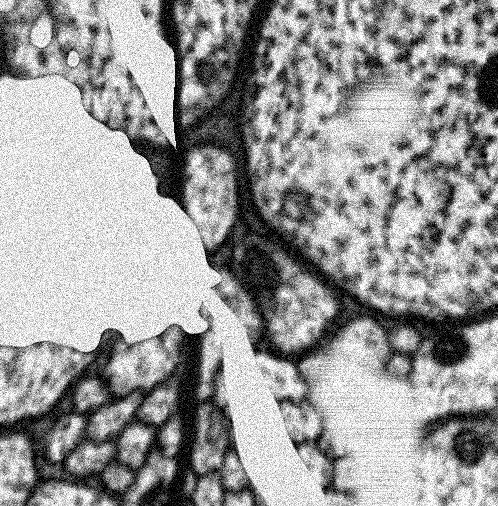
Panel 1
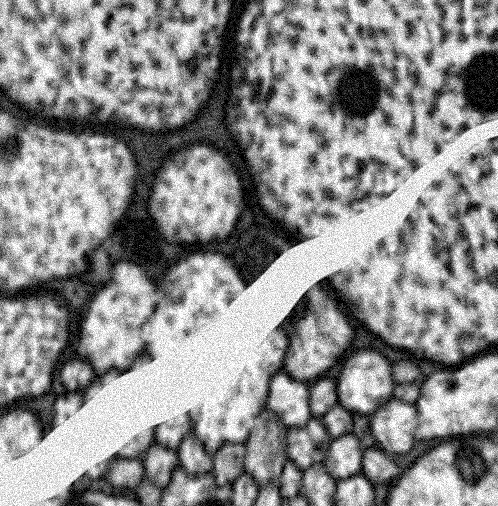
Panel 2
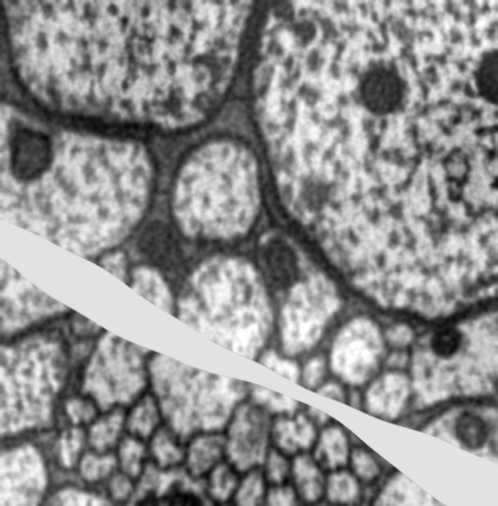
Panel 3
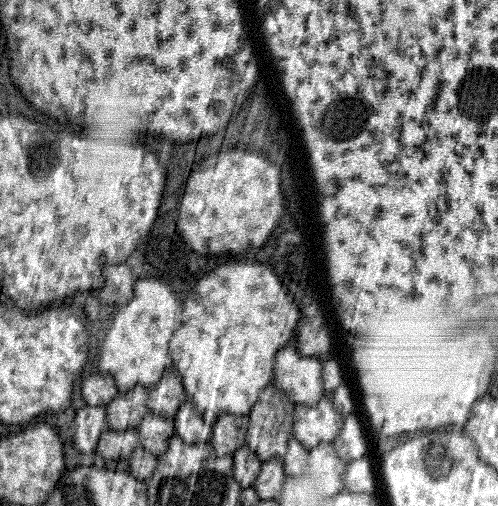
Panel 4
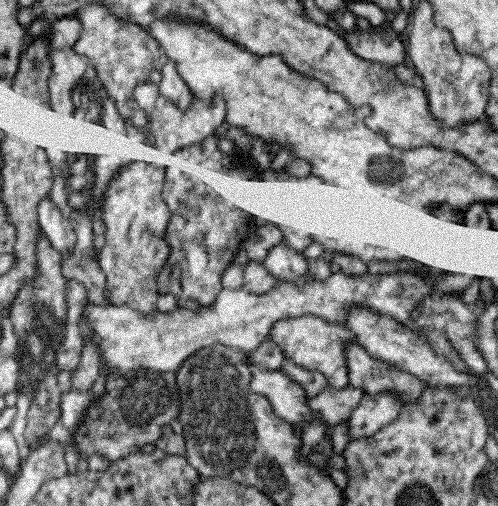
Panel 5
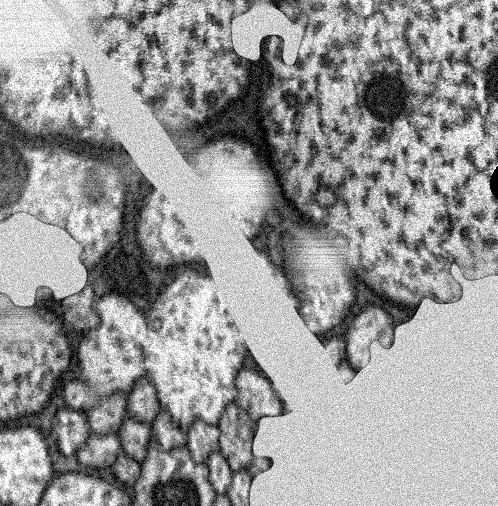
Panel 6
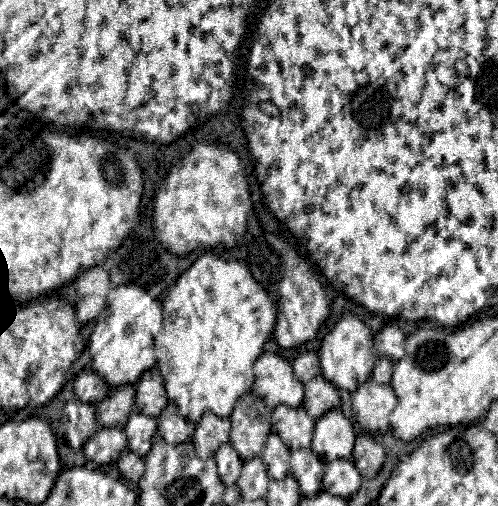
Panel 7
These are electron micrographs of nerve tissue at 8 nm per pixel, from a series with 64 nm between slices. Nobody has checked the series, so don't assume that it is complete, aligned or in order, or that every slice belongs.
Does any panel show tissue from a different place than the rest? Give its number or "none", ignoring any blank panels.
5

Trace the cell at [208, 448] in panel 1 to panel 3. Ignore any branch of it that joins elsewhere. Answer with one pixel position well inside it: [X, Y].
[238, 451]

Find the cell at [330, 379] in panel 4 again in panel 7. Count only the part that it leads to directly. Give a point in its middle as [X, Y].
[306, 366]

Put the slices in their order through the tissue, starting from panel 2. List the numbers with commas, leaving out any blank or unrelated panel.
2, 4, 3, 1, 6, 7

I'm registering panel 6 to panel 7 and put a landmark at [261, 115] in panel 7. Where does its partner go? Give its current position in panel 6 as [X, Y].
[277, 104]

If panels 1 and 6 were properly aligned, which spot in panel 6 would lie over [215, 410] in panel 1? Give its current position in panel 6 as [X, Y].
[241, 412]

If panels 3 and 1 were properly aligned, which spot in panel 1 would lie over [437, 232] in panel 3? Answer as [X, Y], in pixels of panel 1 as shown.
[431, 245]

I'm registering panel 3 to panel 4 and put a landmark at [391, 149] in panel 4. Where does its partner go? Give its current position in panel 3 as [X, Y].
[419, 127]

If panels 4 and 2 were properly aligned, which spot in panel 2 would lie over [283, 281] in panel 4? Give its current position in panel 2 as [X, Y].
[243, 273]

